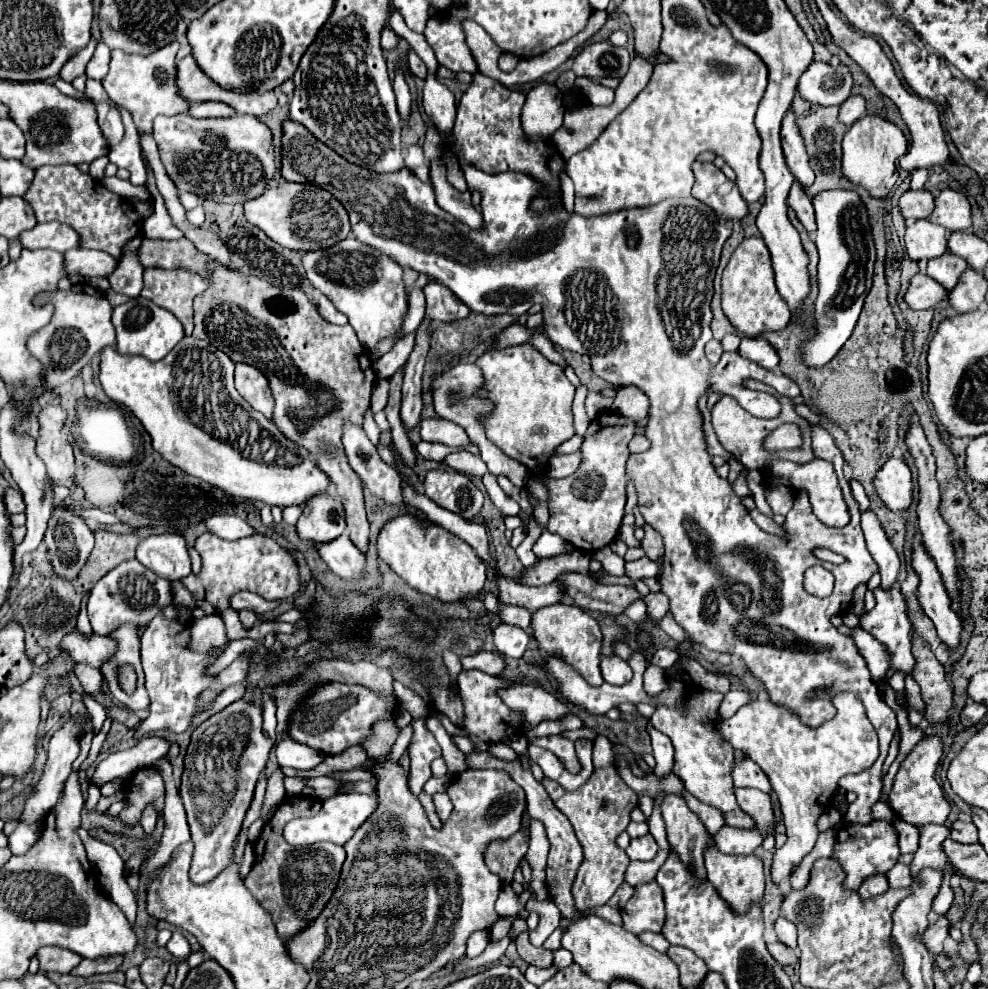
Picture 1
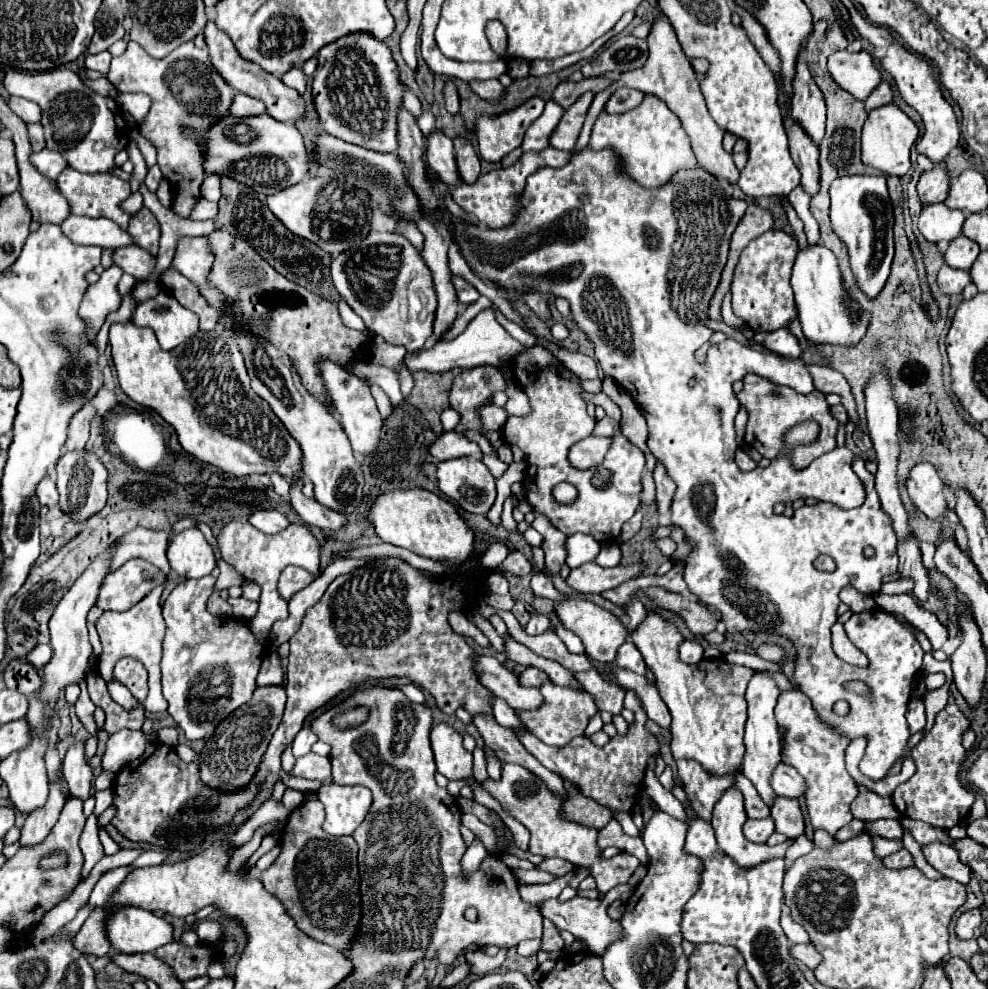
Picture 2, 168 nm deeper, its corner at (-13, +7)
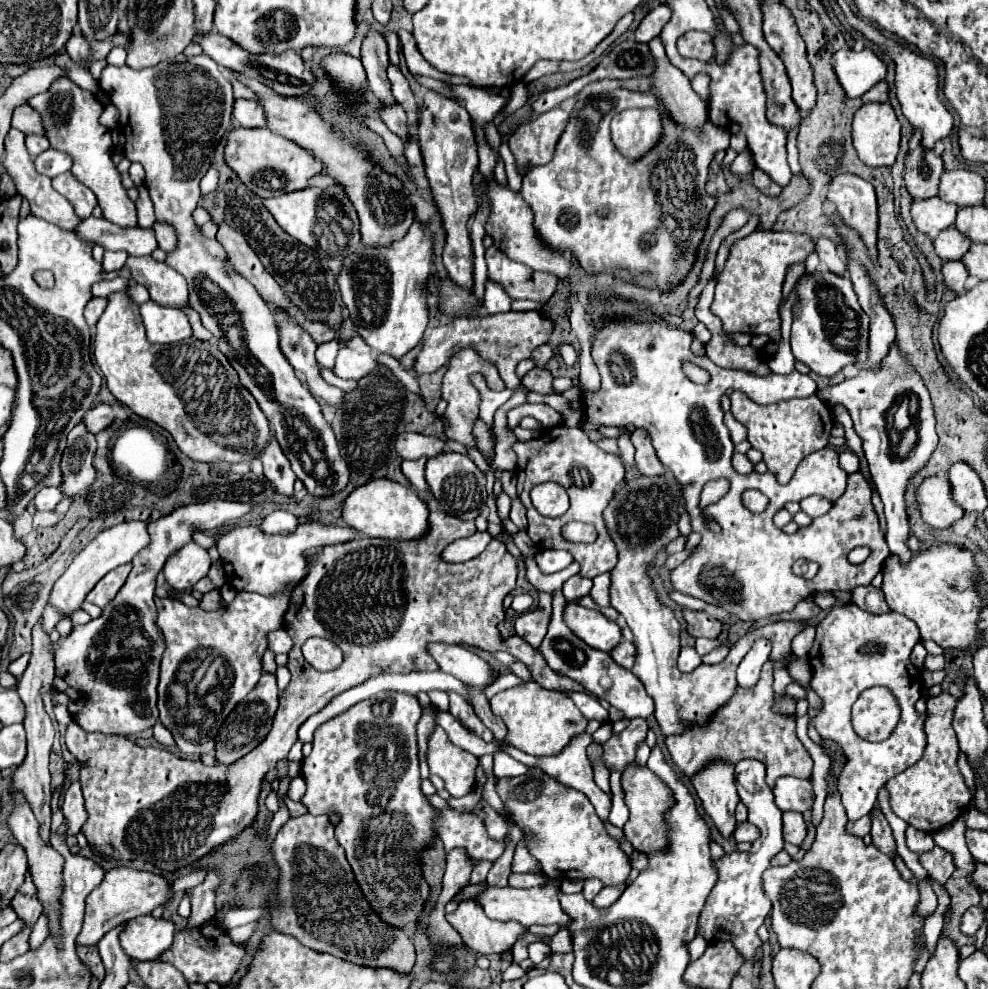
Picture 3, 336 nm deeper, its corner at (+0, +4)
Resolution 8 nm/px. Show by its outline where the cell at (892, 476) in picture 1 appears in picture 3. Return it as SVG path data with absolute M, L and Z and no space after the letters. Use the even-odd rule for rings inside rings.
M942 476L926 478L924 484L918 488L918 502L924 522L934 528L950 528L956 520L964 516L964 510L952 500L950 480Z

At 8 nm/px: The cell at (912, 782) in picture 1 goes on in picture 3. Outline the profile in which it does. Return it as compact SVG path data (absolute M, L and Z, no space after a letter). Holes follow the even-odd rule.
M942 692L934 698L928 698L928 720L926 720L926 734L928 746L924 758L918 760L914 766L906 768L904 772L896 774L888 780L886 788L890 790L890 804L892 812L902 818L906 824L934 834L942 826L954 822L960 814L966 812L972 792L964 782L964 776L958 770L958 740L956 732L952 730L952 716L956 708L958 696Z

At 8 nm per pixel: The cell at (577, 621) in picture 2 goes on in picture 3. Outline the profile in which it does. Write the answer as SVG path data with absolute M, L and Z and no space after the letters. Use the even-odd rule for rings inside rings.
M568 604L564 610L564 620L568 628L592 648L610 652L622 640L620 626L598 610L590 610L580 604Z

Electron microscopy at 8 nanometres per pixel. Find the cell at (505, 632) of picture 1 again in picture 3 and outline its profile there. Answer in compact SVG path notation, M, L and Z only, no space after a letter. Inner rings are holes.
M538 592L538 596L536 608L520 614L518 620L514 622L516 634L520 638L524 638L534 648L538 648L540 642L544 640L546 628L548 628L548 622L552 615L552 596L545 592Z

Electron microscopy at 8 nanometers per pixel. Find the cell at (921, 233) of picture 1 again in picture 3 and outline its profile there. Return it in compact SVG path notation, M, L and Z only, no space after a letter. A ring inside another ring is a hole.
M938 196L928 200L914 200L912 204L912 220L920 232L936 238L938 232L952 226L956 220L956 204L948 204Z

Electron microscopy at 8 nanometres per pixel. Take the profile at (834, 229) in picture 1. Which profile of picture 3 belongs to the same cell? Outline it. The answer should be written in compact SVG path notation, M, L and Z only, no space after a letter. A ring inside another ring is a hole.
M838 174L828 184L828 200L836 204L844 224L862 234L872 258L876 258L876 194L874 186L856 174Z

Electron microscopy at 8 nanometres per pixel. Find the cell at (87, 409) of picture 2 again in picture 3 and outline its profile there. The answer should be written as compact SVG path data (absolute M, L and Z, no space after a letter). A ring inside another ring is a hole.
M98 404L98 406L96 406L94 410L90 410L90 412L86 414L86 418L84 418L84 422L86 422L86 426L88 426L88 430L90 430L92 434L98 434L98 432L102 432L104 428L112 426L114 420L116 420L116 414L114 414L114 410L112 410L110 404Z

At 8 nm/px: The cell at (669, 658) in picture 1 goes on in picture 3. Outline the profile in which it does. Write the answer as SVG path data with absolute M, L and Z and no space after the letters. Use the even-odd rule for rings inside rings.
M682 648L680 656L678 656L678 668L682 672L692 672L696 666L700 666L702 658L698 656L698 652L694 648Z

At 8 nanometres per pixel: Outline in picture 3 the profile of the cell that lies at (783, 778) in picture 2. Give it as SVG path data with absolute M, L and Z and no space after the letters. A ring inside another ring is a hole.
M780 778L776 782L774 792L774 800L776 806L782 812L810 812L812 804L814 804L814 792L812 792L812 784L808 780L800 780L800 778Z

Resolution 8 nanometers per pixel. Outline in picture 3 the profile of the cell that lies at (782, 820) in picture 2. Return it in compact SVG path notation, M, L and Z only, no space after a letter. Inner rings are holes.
M798 812L784 814L784 840L790 844L800 846L806 838L806 822Z

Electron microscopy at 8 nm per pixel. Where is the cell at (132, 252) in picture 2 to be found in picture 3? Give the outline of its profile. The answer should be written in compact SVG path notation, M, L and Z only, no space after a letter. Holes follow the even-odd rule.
M130 256L126 262L134 282L148 288L150 298L166 308L192 308L188 300L188 286L184 276L164 262L156 262L152 256Z

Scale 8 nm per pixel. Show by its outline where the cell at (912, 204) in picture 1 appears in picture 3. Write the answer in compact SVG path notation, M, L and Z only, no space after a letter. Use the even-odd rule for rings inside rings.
M916 146L906 154L906 190L912 198L932 198L938 194L940 174L944 172L942 156L934 150L924 152L922 146Z

